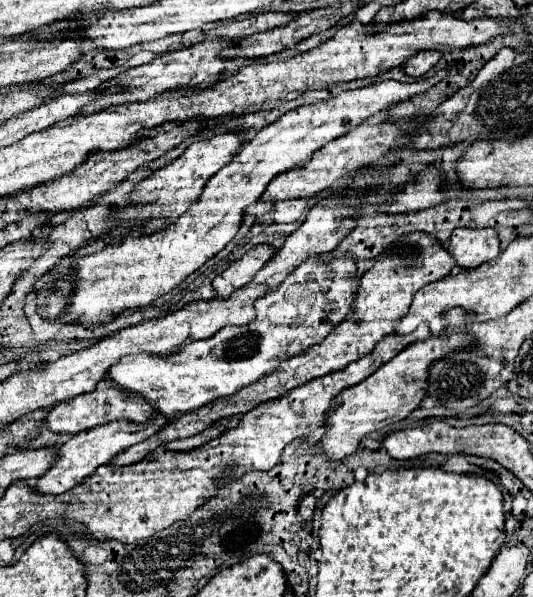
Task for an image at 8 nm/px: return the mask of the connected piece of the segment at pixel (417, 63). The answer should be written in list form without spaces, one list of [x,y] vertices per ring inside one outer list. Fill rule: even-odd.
[[[425,50],[425,52],[419,52],[415,56],[409,58],[409,62],[405,62],[403,66],[403,72],[407,76],[413,76],[413,78],[419,78],[423,76],[427,70],[431,70],[441,58],[441,52],[433,52],[433,50]]]

